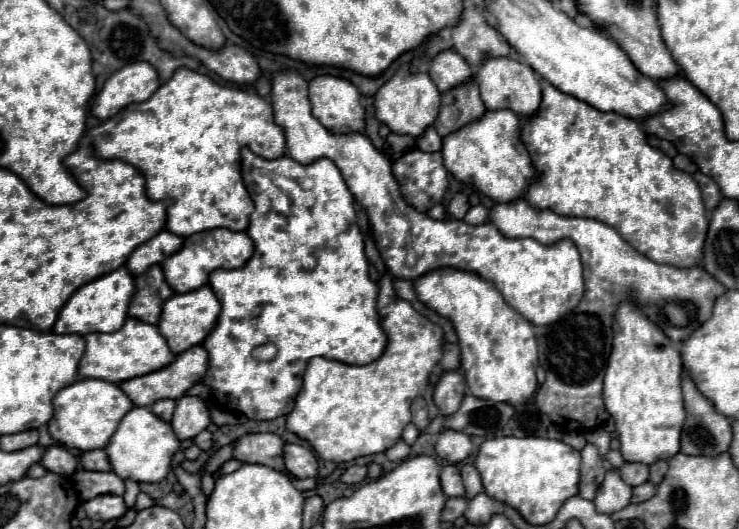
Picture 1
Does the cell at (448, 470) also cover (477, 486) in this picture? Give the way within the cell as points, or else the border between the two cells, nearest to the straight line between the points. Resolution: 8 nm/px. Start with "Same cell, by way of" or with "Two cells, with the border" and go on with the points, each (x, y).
Two cells, with the border (459, 465), (463, 485), (465, 486), (466, 491), (466, 495), (464, 497)

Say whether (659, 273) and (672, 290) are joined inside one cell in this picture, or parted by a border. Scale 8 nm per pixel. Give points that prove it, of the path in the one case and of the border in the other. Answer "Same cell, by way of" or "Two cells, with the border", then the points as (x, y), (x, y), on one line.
Same cell, by way of (663, 281)

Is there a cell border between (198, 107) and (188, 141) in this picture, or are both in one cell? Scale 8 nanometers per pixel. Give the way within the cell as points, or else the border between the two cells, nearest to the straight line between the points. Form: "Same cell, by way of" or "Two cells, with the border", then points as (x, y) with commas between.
Same cell, by way of (192, 124)

